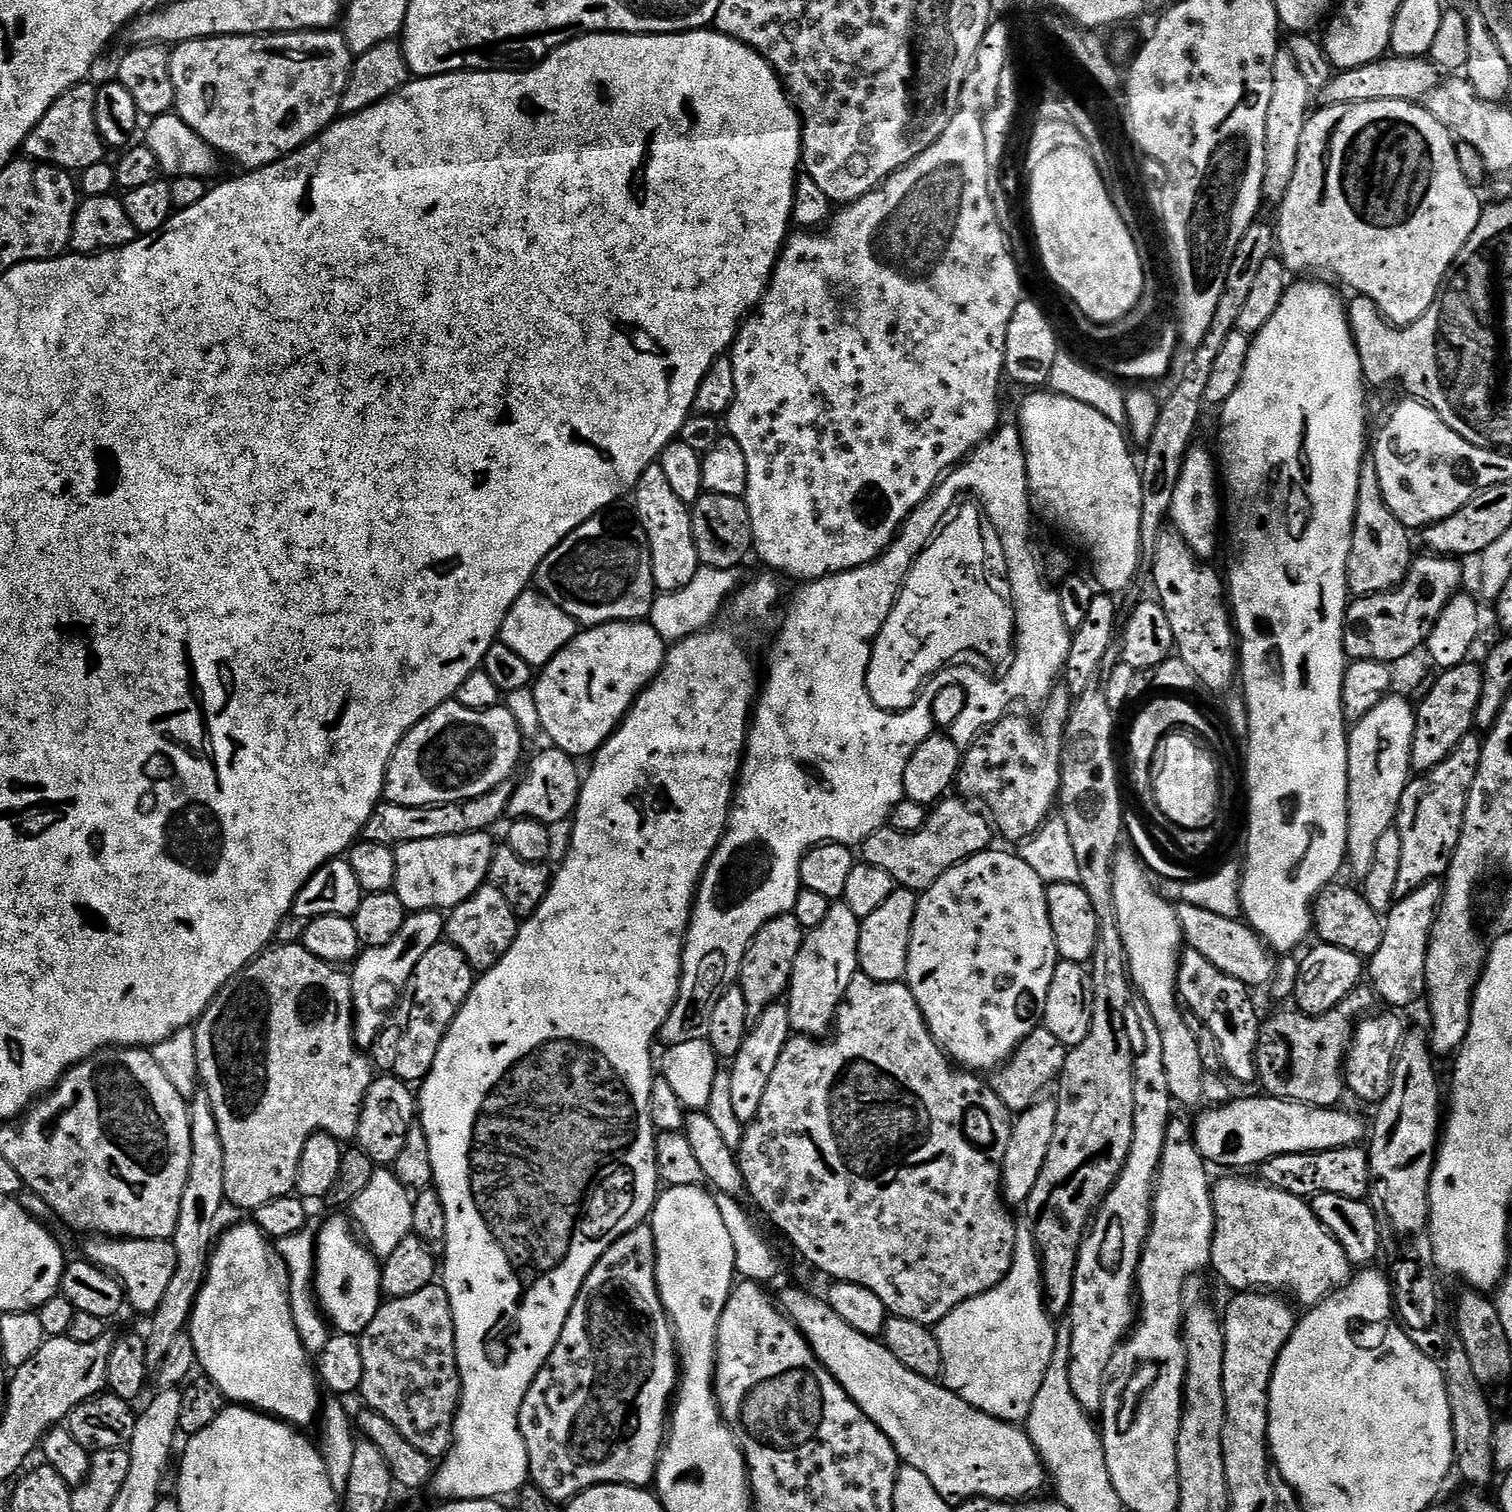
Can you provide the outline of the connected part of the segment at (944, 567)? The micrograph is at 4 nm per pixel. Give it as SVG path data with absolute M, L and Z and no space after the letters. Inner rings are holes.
M961 503L943 521L939 532L933 536L932 541L922 550L922 554L912 563L910 574L900 586L900 593L894 602L894 606L890 610L890 618L886 618L886 622L882 626L882 630L878 634L878 638L872 644L872 657L870 658L870 666L868 667L868 693L870 698L879 708L884 708L888 712L902 712L909 708L915 702L917 696L920 695L921 688L933 679L941 670L949 667L951 660L959 658L963 652L976 652L976 670L974 670L975 678L988 680L989 684L997 687L1003 684L1004 680L1011 679L1014 676L1016 660L1020 656L1020 617L1019 617L1019 601L1016 600L1015 585L1012 582L1012 567L1010 550L1004 544L1004 533L1000 530L1000 524L996 524L991 516L991 512L986 506L981 504Z

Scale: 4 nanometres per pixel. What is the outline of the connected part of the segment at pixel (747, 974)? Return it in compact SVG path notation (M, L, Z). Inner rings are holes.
M789 914L766 922L766 926L762 926L758 934L754 934L750 946L746 946L738 987L746 998L749 1021L758 1019L762 1010L766 1010L766 1006L777 1003L787 993L788 985L792 983L794 962L798 958L798 950L802 950L805 935L806 930L802 922L798 922L796 916Z

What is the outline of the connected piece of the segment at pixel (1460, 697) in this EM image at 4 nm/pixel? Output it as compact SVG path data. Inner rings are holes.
M1465 662L1453 668L1443 669L1439 675L1435 677L1430 691L1419 701L1421 704L1415 705L1416 729L1412 743L1412 767L1420 774L1434 770L1434 766L1446 762L1446 758L1450 758L1450 754L1458 746L1458 742L1462 742L1462 738L1473 731L1474 714L1478 710L1478 698L1482 696L1484 669L1481 665Z

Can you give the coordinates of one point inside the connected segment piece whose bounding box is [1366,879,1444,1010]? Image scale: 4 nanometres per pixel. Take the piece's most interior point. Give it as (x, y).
(1398, 968)

